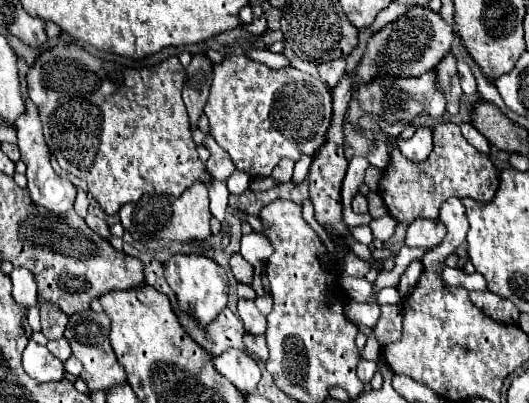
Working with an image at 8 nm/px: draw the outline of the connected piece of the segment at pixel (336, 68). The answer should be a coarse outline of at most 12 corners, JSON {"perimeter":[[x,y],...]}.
{"perimeter":[[344,59],[322,63],[320,79],[332,87],[342,79]]}

